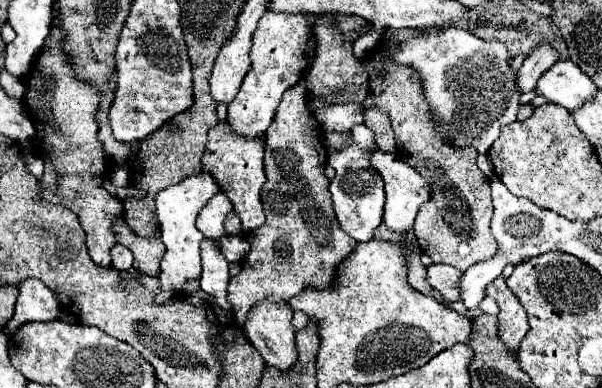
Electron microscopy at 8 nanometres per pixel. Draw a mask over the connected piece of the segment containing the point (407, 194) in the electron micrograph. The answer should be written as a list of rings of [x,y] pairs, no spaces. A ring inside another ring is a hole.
[[[377,150],[371,156],[371,164],[379,170],[379,174],[385,180],[385,194],[387,194],[387,202],[385,202],[385,214],[383,214],[383,222],[395,230],[395,232],[403,232],[409,230],[415,222],[417,210],[423,202],[427,202],[431,198],[431,186],[425,182],[425,178],[409,164],[405,164],[403,160],[399,160],[395,154],[387,154]]]

